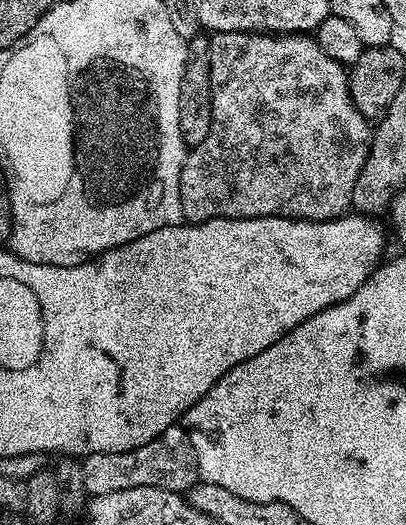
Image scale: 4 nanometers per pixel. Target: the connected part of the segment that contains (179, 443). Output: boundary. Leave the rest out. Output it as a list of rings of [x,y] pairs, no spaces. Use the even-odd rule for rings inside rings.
[[[182,424],[170,425],[157,439],[145,443],[145,447],[137,447],[133,451],[120,453],[90,453],[82,458],[83,474],[85,475],[85,491],[91,497],[109,495],[109,491],[129,491],[129,487],[161,487],[174,493],[182,494],[194,487],[199,481],[197,467],[197,451],[193,451],[193,443],[189,439],[186,428]]]

